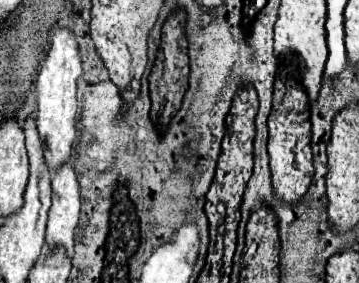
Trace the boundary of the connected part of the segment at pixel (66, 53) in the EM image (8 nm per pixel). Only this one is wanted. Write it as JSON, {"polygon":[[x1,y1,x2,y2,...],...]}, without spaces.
{"polygon":[[56,29,52,35,50,51,42,63,40,75,36,79,38,89,38,117,36,125,40,135,44,137,44,157,50,165,50,171,58,169,62,161,70,159,72,143,74,143,74,115,76,115,76,81,82,75,80,49,70,29]]}

